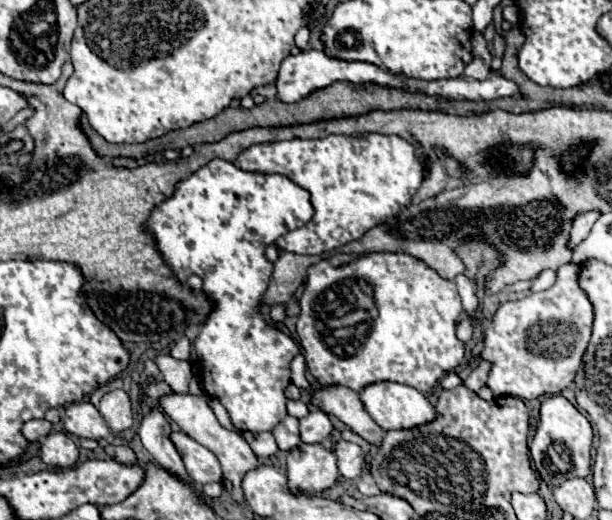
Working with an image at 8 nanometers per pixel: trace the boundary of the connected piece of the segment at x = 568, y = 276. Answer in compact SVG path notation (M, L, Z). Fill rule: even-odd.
M570 262L556 270L556 282L548 290L532 292L520 300L504 302L492 316L484 334L482 358L492 364L488 388L494 396L518 396L532 400L560 394L572 386L582 354L590 342L594 308L578 284L580 266Z

